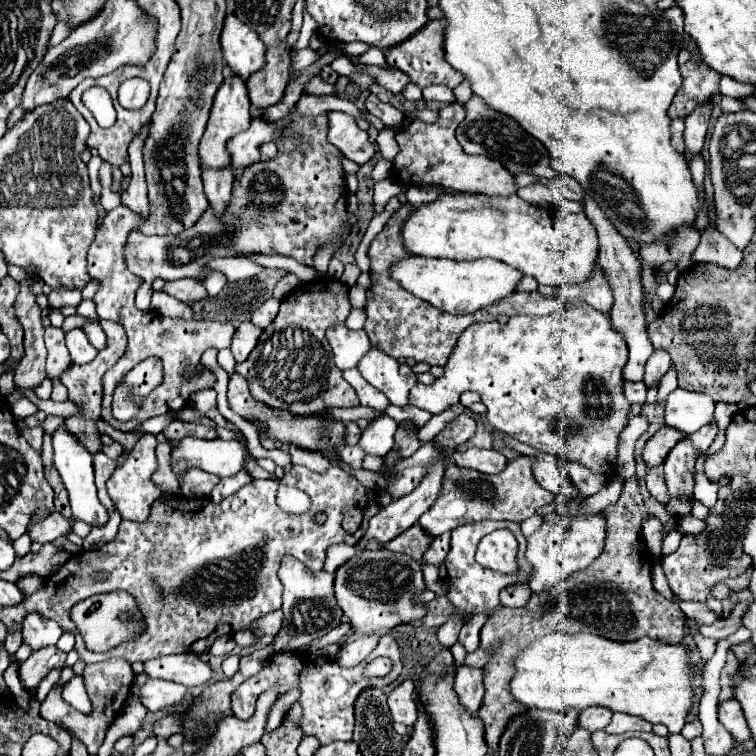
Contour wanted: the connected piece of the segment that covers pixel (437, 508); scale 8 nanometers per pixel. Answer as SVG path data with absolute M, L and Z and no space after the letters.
M520 455L508 467L496 475L484 475L474 469L462 469L456 463L450 463L442 477L442 489L436 499L436 503L418 519L418 525L430 535L438 537L444 531L452 531L466 523L476 523L484 519L508 519L522 523L524 519L532 517L536 509L550 505L556 501L556 495L546 491L538 485L538 481L532 475L532 469L536 465L536 457Z

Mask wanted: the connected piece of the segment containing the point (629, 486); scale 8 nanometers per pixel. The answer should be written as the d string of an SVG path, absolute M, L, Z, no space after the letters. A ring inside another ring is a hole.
M636 477L624 479L620 499L604 509L606 545L600 557L594 559L584 571L572 573L554 589L550 587L540 593L532 593L524 607L502 607L490 615L488 623L480 631L480 647L494 649L494 655L490 663L484 665L486 693L478 709L480 719L484 719L490 749L498 747L498 739L504 733L504 723L508 723L516 711L524 711L524 705L512 699L508 691L508 679L514 675L512 659L534 639L548 635L558 627L566 633L586 631L616 641L650 637L664 643L680 643L688 633L684 631L686 617L680 611L680 605L662 597L652 587L652 557L644 545L640 527L646 517L648 511L644 507Z

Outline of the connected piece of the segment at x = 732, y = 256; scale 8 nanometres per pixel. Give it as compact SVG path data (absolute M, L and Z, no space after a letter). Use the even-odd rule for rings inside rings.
M714 225L702 231L700 243L692 253L694 263L716 263L730 269L738 267L740 257L742 253L736 249L736 245L728 243L728 239L724 239L724 235L720 235L720 231Z

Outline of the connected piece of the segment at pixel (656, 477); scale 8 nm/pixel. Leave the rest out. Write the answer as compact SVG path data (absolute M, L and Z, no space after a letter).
M650 467L646 471L646 485L648 485L648 491L654 499L658 499L660 503L668 503L670 501L670 495L668 495L668 487L664 483L664 471L662 467Z

